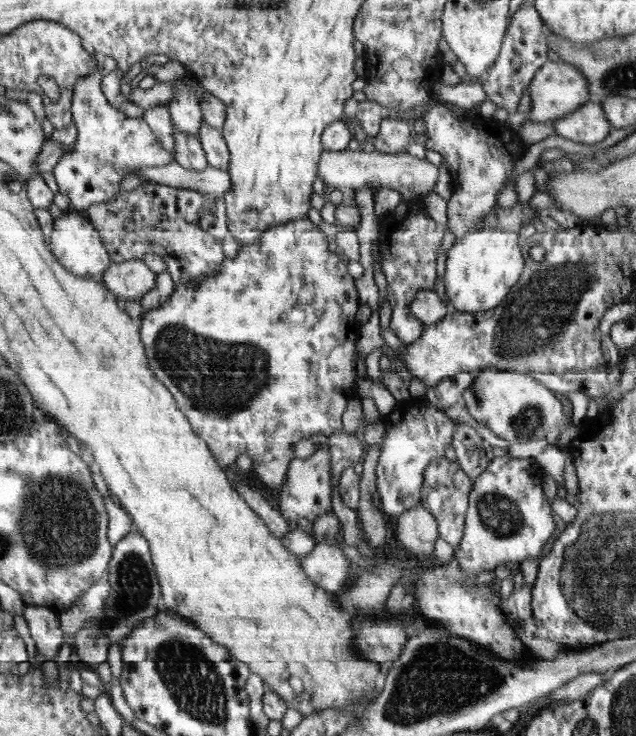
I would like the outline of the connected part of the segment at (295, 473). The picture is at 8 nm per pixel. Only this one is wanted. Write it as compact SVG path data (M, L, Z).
M325 442L323 450L319 450L309 460L293 460L289 472L289 484L279 492L281 512L287 520L297 520L305 532L311 534L313 522L327 512L333 512L333 468L331 468L331 452L329 444Z

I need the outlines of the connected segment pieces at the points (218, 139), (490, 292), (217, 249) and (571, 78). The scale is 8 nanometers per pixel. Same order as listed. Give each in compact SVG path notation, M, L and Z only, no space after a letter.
M203 122L201 126L201 142L203 142L203 148L209 156L209 164L217 170L223 170L223 172L231 172L231 148L227 144L227 138L225 138L225 132L219 130L219 128L213 128L211 124Z
M471 232L469 236L457 238L457 244L449 250L447 270L445 270L445 296L447 306L453 314L479 314L479 312L493 312L493 308L499 308L503 300L509 296L511 288L519 282L523 268L525 268L525 254L517 244L517 234L511 232Z
M133 184L127 186L117 194L115 200L103 202L103 204L93 204L85 216L97 226L105 248L109 250L109 256L113 258L115 264L129 262L129 260L141 260L145 254L155 254L163 260L165 270L171 272L175 284L187 284L187 282L199 282L205 278L205 274L215 272L223 262L225 262L225 252L223 252L223 242L217 242L209 232L205 232L199 226L199 212L205 208L207 196L195 190L185 190L185 188L167 188L159 184Z
M545 62L535 76L529 82L529 94L531 94L531 112L527 114L529 120L535 122L553 122L559 116L565 116L577 108L581 108L583 104L587 104L587 92L589 92L589 80L585 78L585 74L581 70L577 70L575 66L567 64L567 62Z

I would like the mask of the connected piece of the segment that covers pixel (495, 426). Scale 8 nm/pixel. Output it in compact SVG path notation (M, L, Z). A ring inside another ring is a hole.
M485 368L475 374L471 386L463 392L463 398L469 408L469 416L489 428L497 438L507 440L509 444L523 444L529 440L545 440L551 428L567 426L563 406L547 390L545 384L539 384L529 374L519 372L501 372L497 368Z

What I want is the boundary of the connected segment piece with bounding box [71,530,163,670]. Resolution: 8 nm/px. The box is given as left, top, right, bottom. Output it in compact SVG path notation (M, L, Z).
M131 530L131 534L127 534L115 546L113 562L109 568L109 584L113 588L103 614L85 620L85 628L71 634L71 648L75 652L79 668L95 670L99 664L107 664L111 644L121 646L131 636L133 628L143 626L149 618L155 618L163 610L163 588L153 560L151 544L139 530Z

